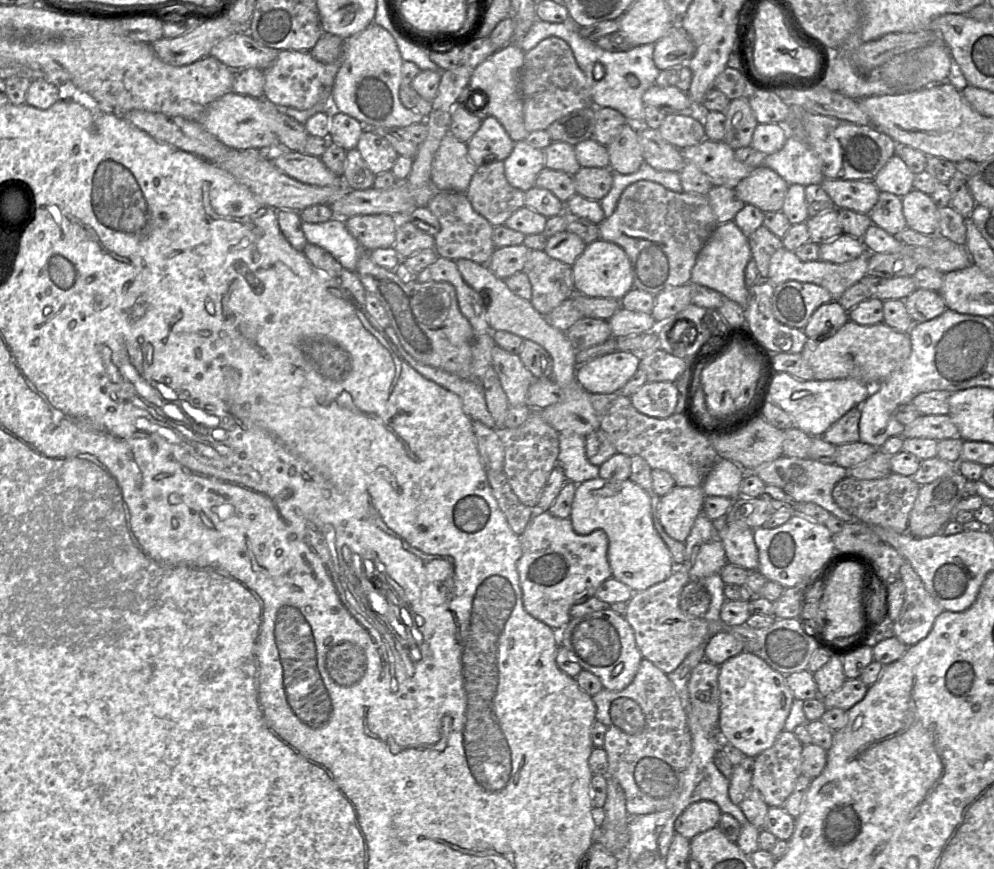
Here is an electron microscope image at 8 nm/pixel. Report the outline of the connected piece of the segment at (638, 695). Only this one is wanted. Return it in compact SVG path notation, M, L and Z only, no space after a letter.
M643 658L633 681L626 688L621 691L612 691L603 688L597 694L592 696L592 700L596 706L596 720L603 723L606 727L603 748L605 749L608 758L608 775L615 778L623 788L628 814L630 816L639 816L661 812L671 808L677 801L683 788L685 771L691 761L692 743L691 734L688 728L687 715L683 709L681 699L667 674L657 668L651 661Z

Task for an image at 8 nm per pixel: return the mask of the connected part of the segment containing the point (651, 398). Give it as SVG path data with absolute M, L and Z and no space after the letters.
M646 382L630 399L640 413L664 419L675 413L678 389L674 382Z

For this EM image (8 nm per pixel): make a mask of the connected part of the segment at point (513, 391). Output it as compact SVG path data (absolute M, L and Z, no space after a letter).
M495 345L492 349L494 367L510 406L527 405L527 392L536 377L525 367L519 355Z

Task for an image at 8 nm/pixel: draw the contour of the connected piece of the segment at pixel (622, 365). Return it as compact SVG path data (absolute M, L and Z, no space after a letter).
M614 351L578 366L576 380L590 393L619 392L637 372L641 354Z

